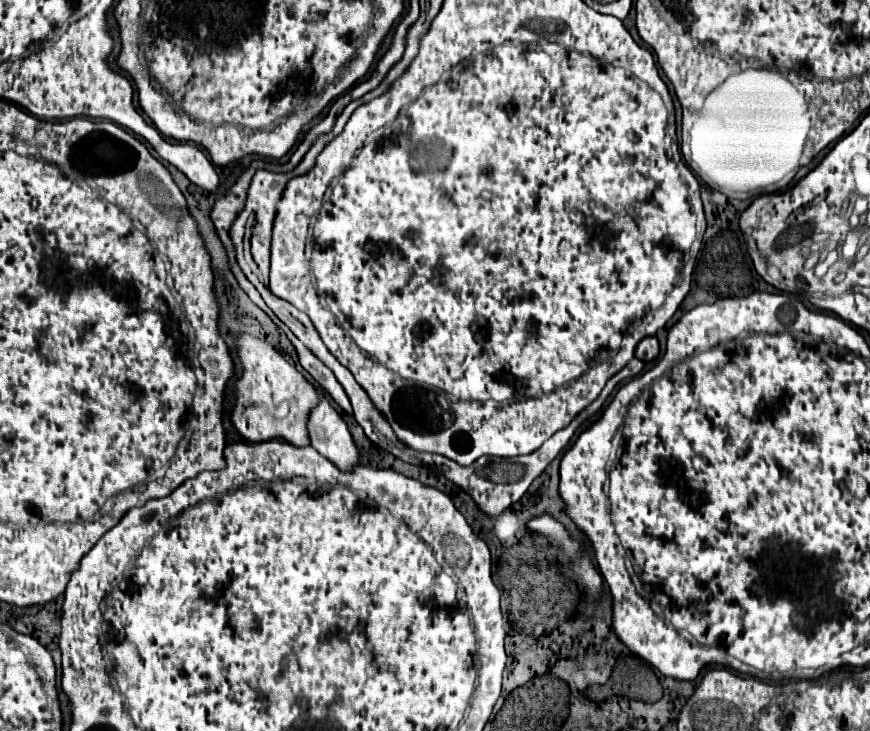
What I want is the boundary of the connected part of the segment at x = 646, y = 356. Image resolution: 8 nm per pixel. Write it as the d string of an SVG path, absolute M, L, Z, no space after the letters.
M646 337L644 341L640 341L638 343L638 347L636 347L636 357L640 359L640 361L644 361L644 363L648 363L648 361L654 361L656 357L658 357L658 339L656 337Z

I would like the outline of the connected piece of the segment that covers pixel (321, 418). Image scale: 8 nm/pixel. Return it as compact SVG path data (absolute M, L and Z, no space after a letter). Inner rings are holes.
M318 391L320 405L312 409L308 419L308 433L312 447L330 459L342 471L352 471L360 463L360 451L348 431L346 421L330 407L324 393Z

